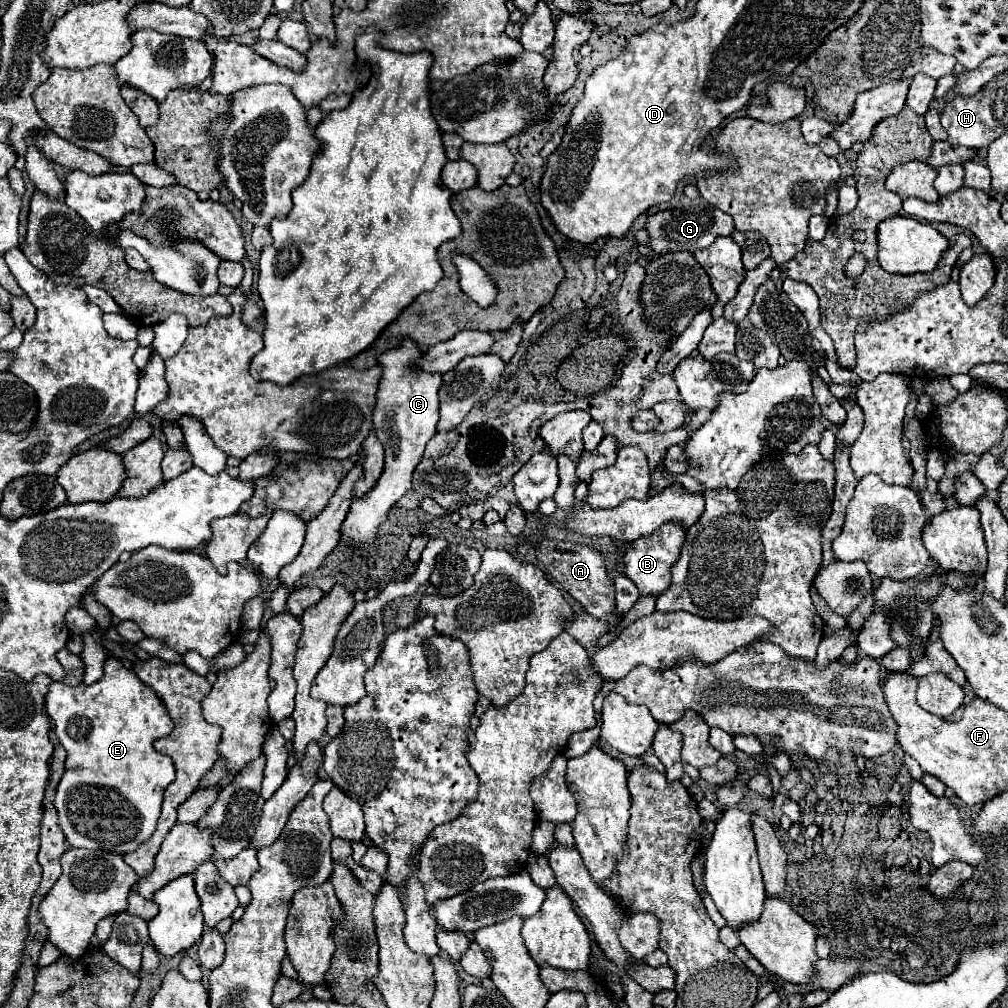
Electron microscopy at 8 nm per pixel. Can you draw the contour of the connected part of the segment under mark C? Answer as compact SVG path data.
M401 342L397 350L387 350L377 358L381 366L381 382L377 390L377 406L373 408L373 430L385 448L385 468L377 486L361 496L353 498L351 510L343 522L341 534L357 542L373 542L381 522L389 508L411 488L411 474L419 464L425 444L437 434L439 420L439 388L443 374L425 374L425 370L413 370L413 358L421 358L421 348L415 342Z

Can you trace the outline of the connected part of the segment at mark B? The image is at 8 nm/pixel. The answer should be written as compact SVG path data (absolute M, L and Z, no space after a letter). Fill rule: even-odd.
M669 522L669 524L663 524L659 530L655 530L651 536L631 542L623 550L621 562L625 566L625 576L635 582L641 596L659 596L667 590L667 586L671 582L671 566L679 558L683 540L685 540L685 528L681 524Z

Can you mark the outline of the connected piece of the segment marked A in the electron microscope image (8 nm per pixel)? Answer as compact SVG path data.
M547 538L545 542L539 544L537 558L553 576L555 584L559 584L565 592L569 592L575 600L579 600L591 616L603 618L615 610L615 586L613 586L613 580L607 576L605 560L599 552L595 552L589 546L579 546L573 542Z

